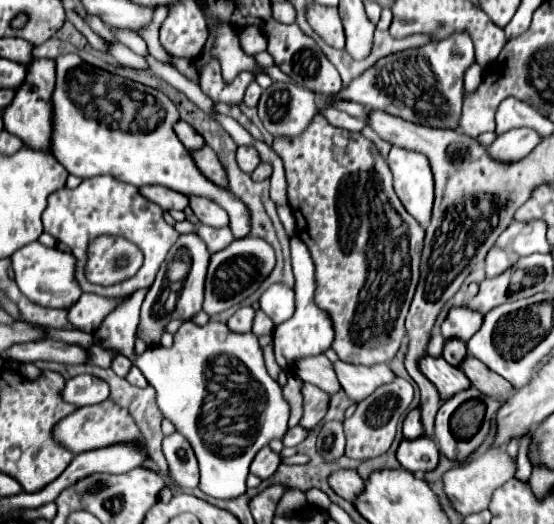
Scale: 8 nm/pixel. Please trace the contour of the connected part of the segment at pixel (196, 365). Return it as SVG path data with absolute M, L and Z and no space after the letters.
M148 288L136 291L126 301L122 301L96 329L94 333L94 345L100 345L102 349L118 351L120 355L128 357L146 377L146 381L156 389L156 401L166 419L172 421L178 433L182 433L198 459L200 465L200 489L214 497L214 499L236 499L246 493L246 477L250 463L254 455L268 445L272 439L282 439L288 429L288 413L290 407L286 399L282 397L280 385L268 375L262 349L258 345L258 339L254 333L230 333L226 323L220 321L208 321L204 327L194 325L192 321L182 323L182 327L174 333L172 347L150 347L142 355L136 355L134 351L135 335L140 321L140 308L144 295Z

